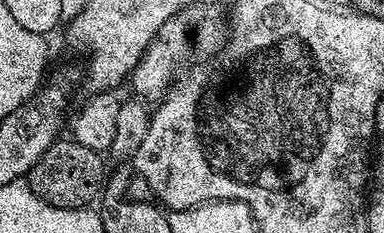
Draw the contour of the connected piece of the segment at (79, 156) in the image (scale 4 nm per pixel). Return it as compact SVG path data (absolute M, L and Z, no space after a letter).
M59 140L53 142L36 160L36 164L30 169L28 181L32 192L40 196L48 204L65 210L80 210L91 205L94 197L101 195L104 190L104 179L108 169L102 163L103 155L92 148L84 148L84 144L73 140Z

